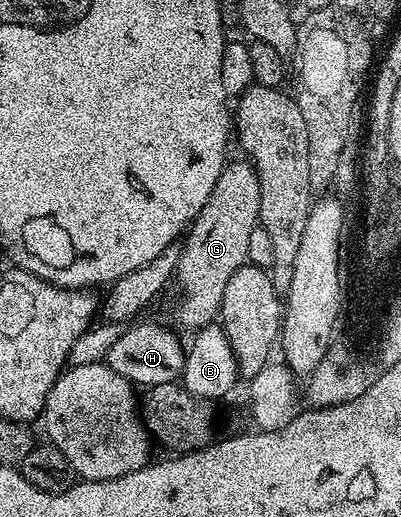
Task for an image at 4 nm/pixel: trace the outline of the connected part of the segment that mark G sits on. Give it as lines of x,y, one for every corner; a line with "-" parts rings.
246,159
228,160
221,175
217,175
217,183
213,183
213,191
209,191
209,199
205,199
205,207
191,222
179,250
174,280
179,281
183,292
183,298
175,305
175,321
180,330
198,331
218,318
229,275
233,275
237,267
248,264
249,235
259,225
260,211
261,183
257,171

